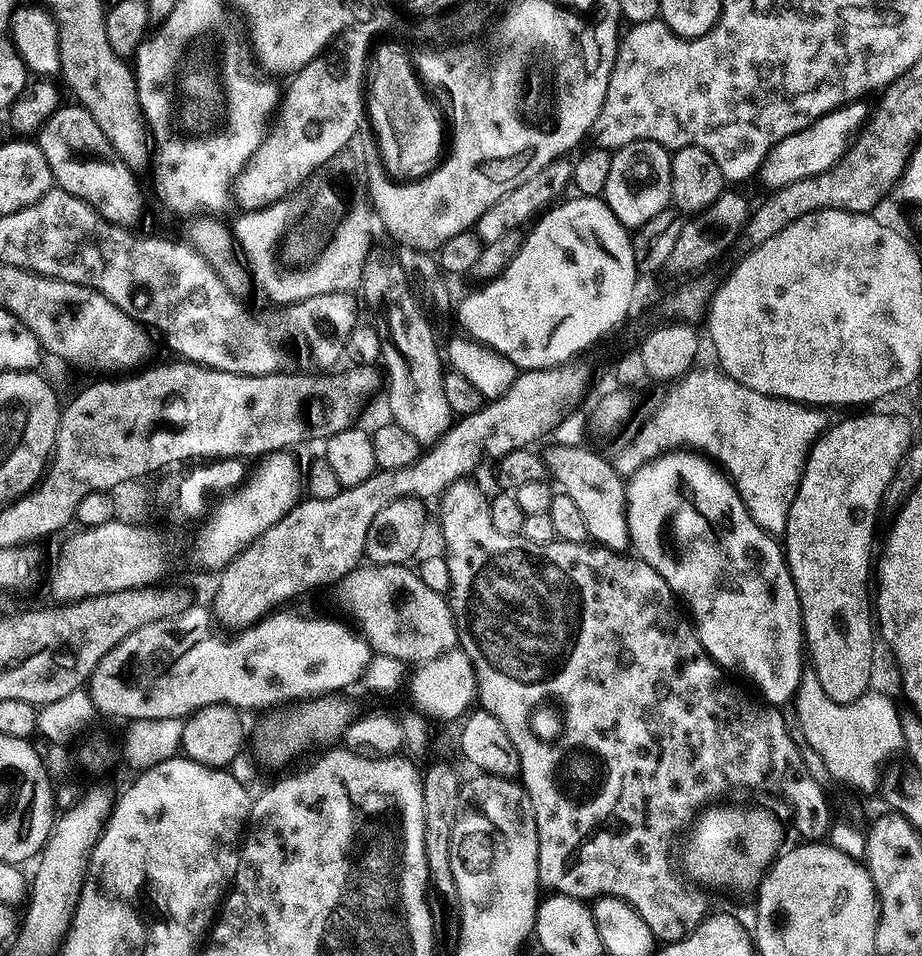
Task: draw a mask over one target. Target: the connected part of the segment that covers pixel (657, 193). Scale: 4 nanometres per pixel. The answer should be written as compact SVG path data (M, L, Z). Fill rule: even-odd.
M635 140L626 146L615 149L612 152L612 161L610 162L610 174L606 177L606 186L602 193L602 199L605 204L610 206L610 210L624 227L629 230L641 228L654 214L665 211L669 207L672 199L670 190L670 170L672 169L672 158L669 149L663 148L658 142L649 140Z

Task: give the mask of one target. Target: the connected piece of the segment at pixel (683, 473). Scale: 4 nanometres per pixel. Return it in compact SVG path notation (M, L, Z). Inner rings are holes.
M666 454L657 457L653 461L649 461L643 467L637 468L635 472L631 473L629 480L632 481L627 481L628 535L631 547L633 549L636 547L636 552L640 555L637 557L643 563L651 566L663 578L666 586L670 586L673 594L679 597L683 603L684 600L688 603L689 609L687 608L687 611L690 613L690 619L695 627L696 636L702 642L702 646L708 651L708 657L714 663L719 664L725 673L733 674L732 672L737 672L738 675L745 676L765 696L763 699L769 705L791 705L796 696L796 691L800 686L800 677L806 671L806 645L804 642L804 619L800 616L800 599L796 593L792 576L788 572L788 561L782 551L781 545L753 522L731 481L715 467L712 469L703 460L703 458L705 459L703 455L700 455L701 457L690 456L688 454L672 455Z

